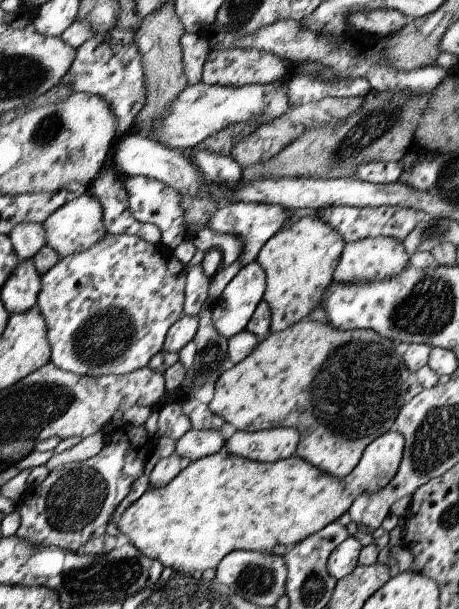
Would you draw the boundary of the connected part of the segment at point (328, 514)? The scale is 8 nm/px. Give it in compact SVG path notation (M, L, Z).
M388 430L368 444L358 465L342 479L322 473L297 454L275 462L259 462L232 455L224 448L214 455L191 461L168 485L146 490L122 513L117 529L142 555L158 560L173 571L190 575L197 570L216 567L231 551L272 552L273 547L280 543L291 547L339 520L360 495L382 491L398 473L404 446L405 437Z

